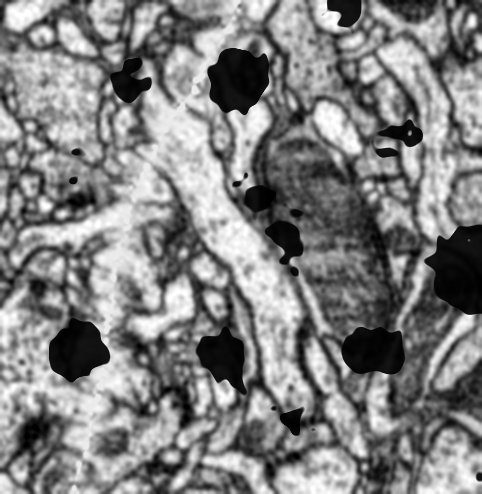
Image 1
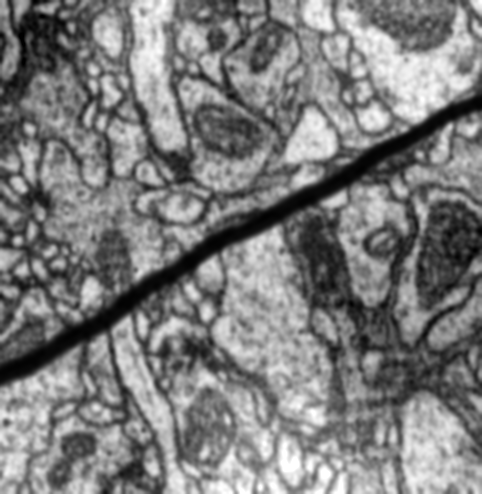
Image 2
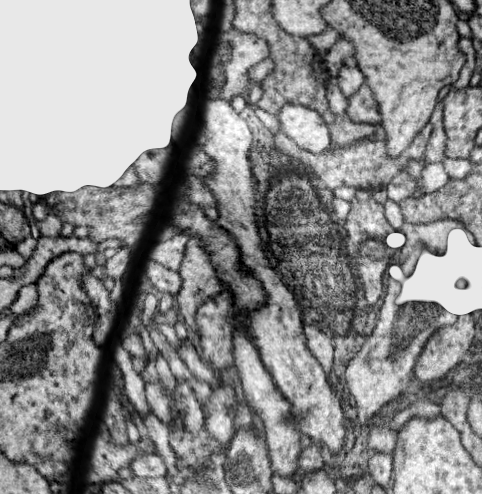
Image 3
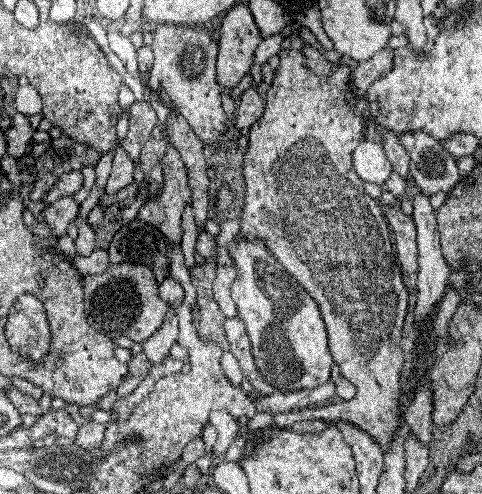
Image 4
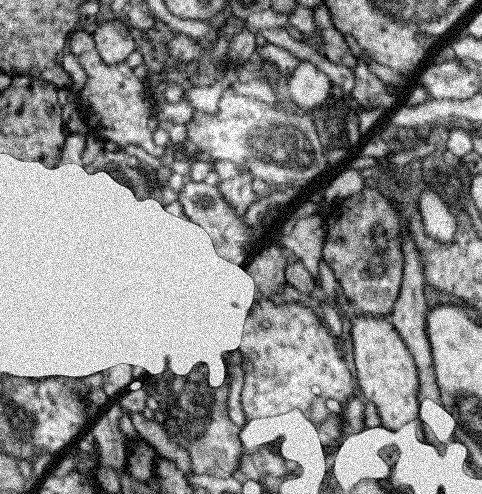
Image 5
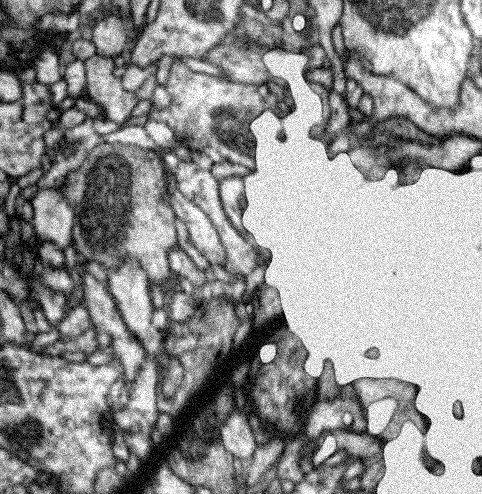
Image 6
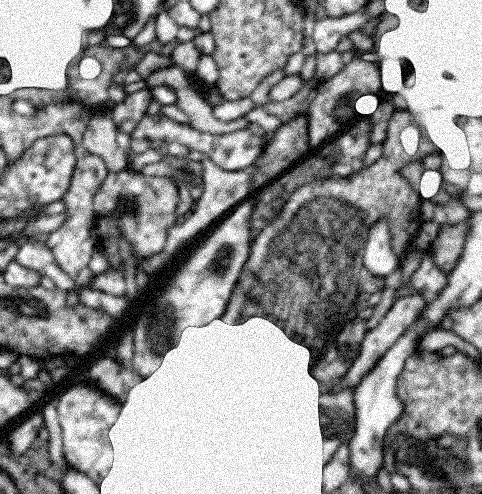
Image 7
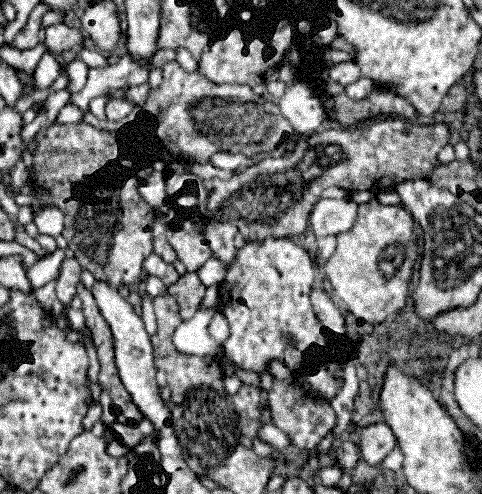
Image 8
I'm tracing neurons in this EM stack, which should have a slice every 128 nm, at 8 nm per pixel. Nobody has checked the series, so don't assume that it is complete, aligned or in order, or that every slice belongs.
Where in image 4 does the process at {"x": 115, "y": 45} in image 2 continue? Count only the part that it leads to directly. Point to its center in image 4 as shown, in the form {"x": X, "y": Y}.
{"x": 113, "y": 0}

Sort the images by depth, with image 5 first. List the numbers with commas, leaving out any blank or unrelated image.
5, 6, 8, 2, 3, 1, 7, 4

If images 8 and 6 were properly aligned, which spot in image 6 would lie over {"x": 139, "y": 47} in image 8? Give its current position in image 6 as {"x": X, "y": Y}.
{"x": 139, "y": 49}

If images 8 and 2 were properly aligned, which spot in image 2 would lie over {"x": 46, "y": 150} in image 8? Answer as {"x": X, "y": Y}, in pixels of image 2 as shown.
{"x": 57, "y": 170}

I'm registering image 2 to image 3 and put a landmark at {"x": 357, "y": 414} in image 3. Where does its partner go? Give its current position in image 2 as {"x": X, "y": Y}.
{"x": 366, "y": 405}

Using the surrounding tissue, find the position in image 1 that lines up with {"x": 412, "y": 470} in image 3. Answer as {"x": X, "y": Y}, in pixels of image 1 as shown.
{"x": 434, "y": 469}

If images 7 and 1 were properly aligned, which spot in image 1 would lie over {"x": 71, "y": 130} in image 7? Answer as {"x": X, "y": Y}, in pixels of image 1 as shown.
{"x": 17, "y": 299}

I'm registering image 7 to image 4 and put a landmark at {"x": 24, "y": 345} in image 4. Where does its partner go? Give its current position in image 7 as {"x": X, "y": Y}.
{"x": 37, "y": 171}

